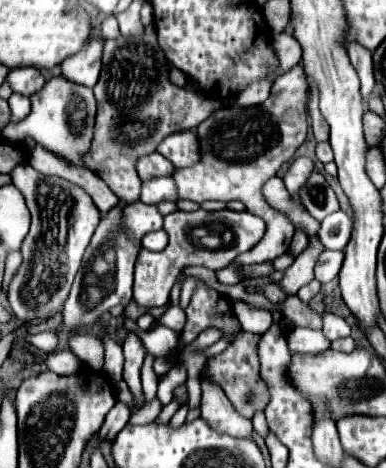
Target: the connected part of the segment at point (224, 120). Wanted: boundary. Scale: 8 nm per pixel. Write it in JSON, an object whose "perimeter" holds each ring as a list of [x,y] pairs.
{"perimeter":[[[295,66],[287,74],[279,76],[271,88],[269,98],[259,106],[223,106],[215,110],[205,122],[201,122],[195,130],[197,142],[211,142],[209,150],[199,146],[199,162],[189,168],[177,168],[171,176],[177,186],[177,194],[181,200],[193,200],[193,202],[205,202],[205,200],[239,200],[247,206],[249,212],[263,218],[267,222],[265,238],[253,246],[253,250],[247,250],[245,254],[239,254],[229,266],[217,270],[217,278],[223,284],[239,284],[243,282],[241,268],[251,264],[263,264],[269,262],[289,250],[291,238],[295,234],[293,224],[277,210],[273,210],[263,196],[259,196],[261,184],[275,176],[277,170],[289,162],[295,154],[295,150],[303,144],[307,134],[307,120],[305,120],[305,106],[307,106],[307,78],[303,68]]]}

